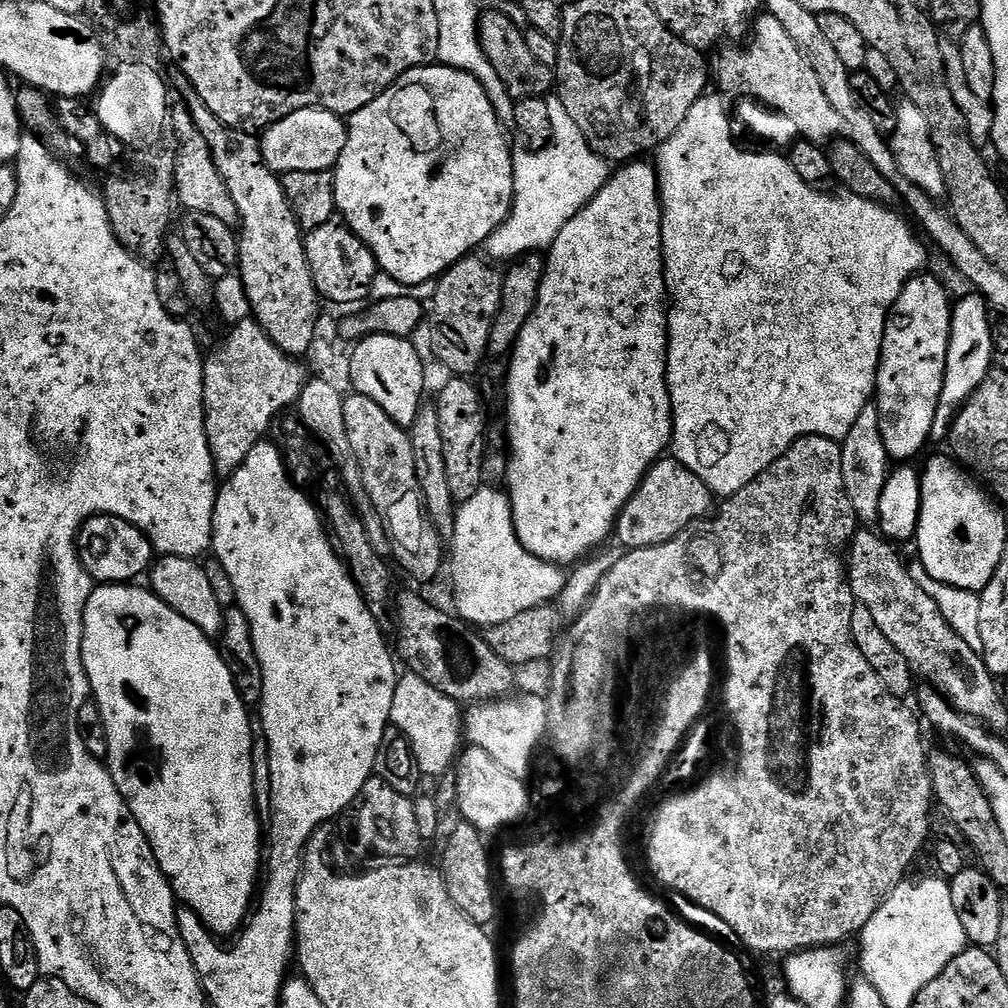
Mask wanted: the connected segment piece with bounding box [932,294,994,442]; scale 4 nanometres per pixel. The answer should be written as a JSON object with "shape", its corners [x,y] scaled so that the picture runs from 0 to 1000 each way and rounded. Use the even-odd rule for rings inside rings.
{"shape":[[[963,292],[957,298],[948,298],[944,307],[944,326],[942,327],[942,343],[938,355],[938,371],[937,386],[931,399],[931,407],[925,424],[925,437],[931,438],[941,432],[944,419],[953,403],[970,387],[972,380],[985,368],[984,360],[984,323],[980,317],[982,307],[976,300],[975,294]]]}

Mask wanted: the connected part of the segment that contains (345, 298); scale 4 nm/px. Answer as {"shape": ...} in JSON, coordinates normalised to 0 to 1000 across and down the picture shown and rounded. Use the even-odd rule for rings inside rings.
{"shape":[[[330,216],[323,224],[315,224],[303,233],[302,247],[313,288],[324,301],[326,298],[329,302],[360,303],[368,295],[375,263],[368,248],[345,227],[344,222]]]}

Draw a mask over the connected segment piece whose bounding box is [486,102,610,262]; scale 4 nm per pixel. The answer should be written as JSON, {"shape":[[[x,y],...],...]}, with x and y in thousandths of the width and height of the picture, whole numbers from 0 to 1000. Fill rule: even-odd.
{"shape":[[[552,101],[548,103],[547,141],[536,151],[513,150],[508,157],[508,172],[508,209],[498,224],[486,232],[482,243],[483,253],[489,259],[507,260],[547,246],[558,224],[562,224],[562,220],[565,220],[565,216],[577,209],[601,185],[605,163],[583,144],[577,129],[573,129],[573,121],[562,113],[562,105]]]}

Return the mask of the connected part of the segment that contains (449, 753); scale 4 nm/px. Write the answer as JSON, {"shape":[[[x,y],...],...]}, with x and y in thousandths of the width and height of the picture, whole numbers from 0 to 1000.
{"shape":[[[402,666],[393,677],[387,718],[388,721],[399,724],[399,728],[407,736],[418,771],[440,772],[449,765],[461,729],[458,702],[453,695],[438,688],[438,685],[431,685],[431,681],[423,677],[423,673],[415,673],[415,669]]]}

